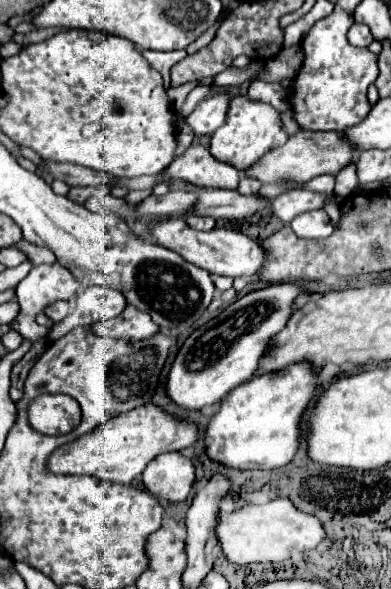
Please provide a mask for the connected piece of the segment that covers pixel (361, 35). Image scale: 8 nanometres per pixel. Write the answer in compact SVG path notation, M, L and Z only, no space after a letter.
M352 24L348 30L348 42L352 46L368 46L374 40L370 28L366 24Z

